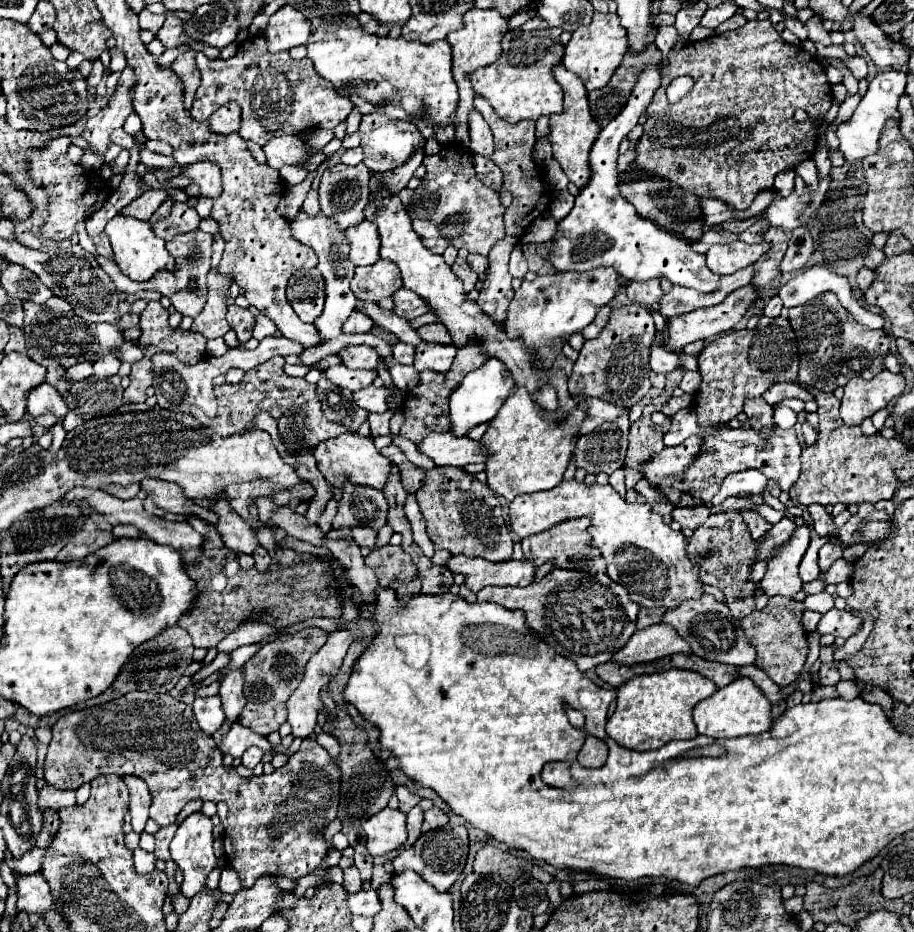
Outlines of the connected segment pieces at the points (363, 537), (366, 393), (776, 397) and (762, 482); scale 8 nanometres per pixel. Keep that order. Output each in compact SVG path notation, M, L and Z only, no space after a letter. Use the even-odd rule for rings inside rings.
M354 527L352 537L360 547L374 547L374 543L376 543L376 531L368 529L368 527Z
M366 387L366 389L360 389L354 393L354 401L358 407L370 411L370 413L384 413L388 409L386 405L386 397L388 397L388 389L386 387Z
M778 383L778 385L772 385L772 387L766 389L766 393L762 397L770 405L774 405L774 403L786 399L786 397L796 397L796 399L802 399L802 401L810 401L812 399L812 395L806 389L802 389L800 385L796 385L796 383Z
M756 469L730 473L722 481L722 487L720 487L718 495L714 495L712 505L720 505L730 495L740 495L740 493L746 493L746 495L764 495L766 483L768 483L768 479L764 475L760 475L760 471L756 471Z

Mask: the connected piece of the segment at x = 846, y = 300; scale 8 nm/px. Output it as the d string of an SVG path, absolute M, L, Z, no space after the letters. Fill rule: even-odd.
M808 265L798 275L794 275L786 285L780 287L778 297L782 299L784 307L796 307L804 305L806 301L814 299L816 295L824 291L834 291L840 299L840 303L852 313L852 317L868 327L868 329L882 329L884 319L878 313L868 311L858 303L858 299L852 295L852 287L844 275L836 275L828 271L822 265Z

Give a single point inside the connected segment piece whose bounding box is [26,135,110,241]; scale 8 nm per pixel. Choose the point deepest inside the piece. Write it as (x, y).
(73, 196)

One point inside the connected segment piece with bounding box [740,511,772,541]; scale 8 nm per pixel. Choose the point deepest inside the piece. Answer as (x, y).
(757, 525)

